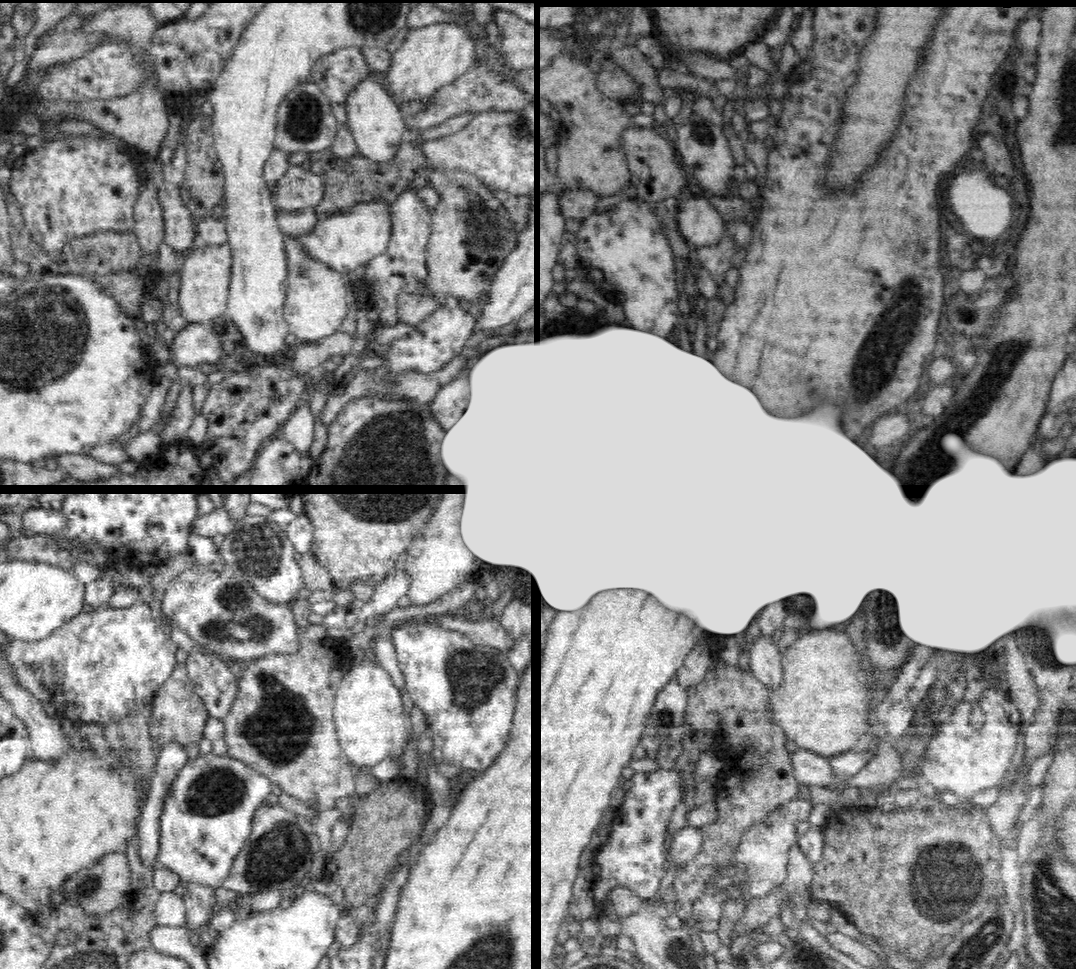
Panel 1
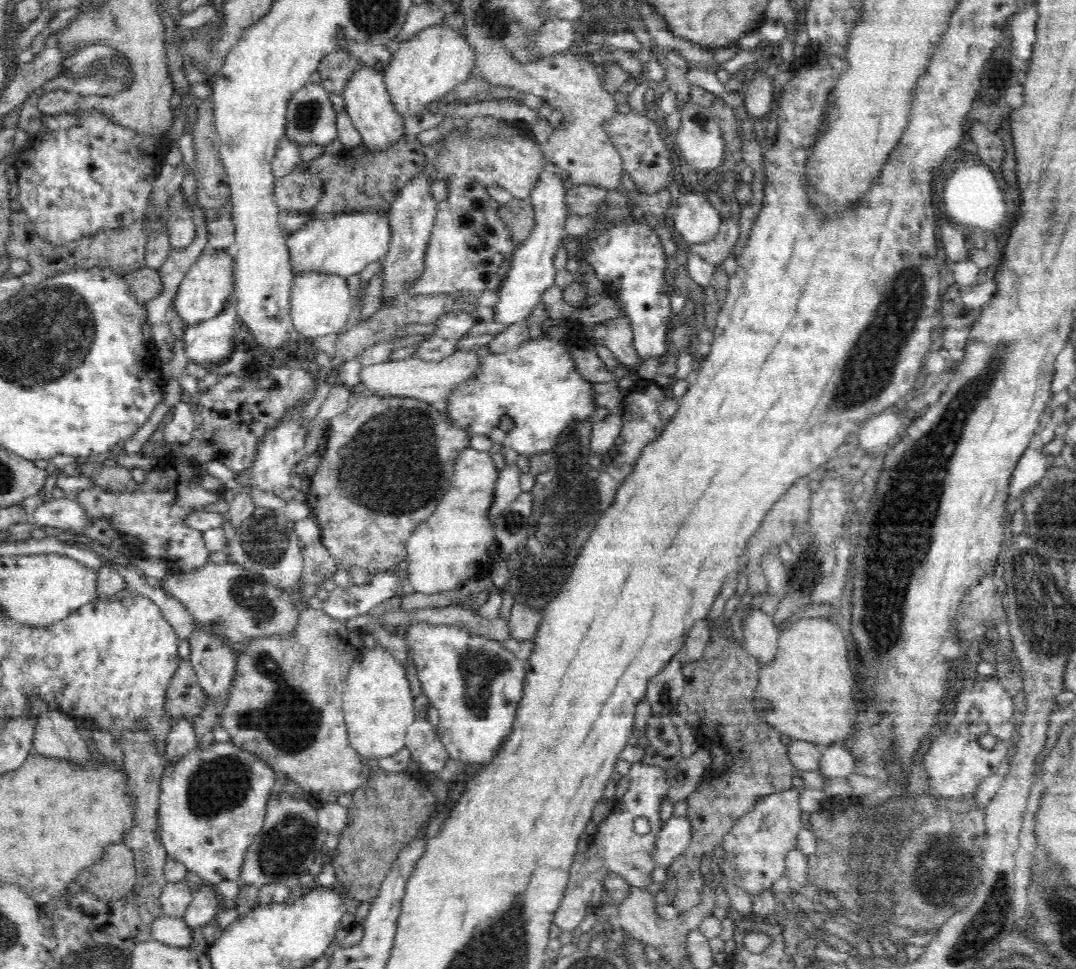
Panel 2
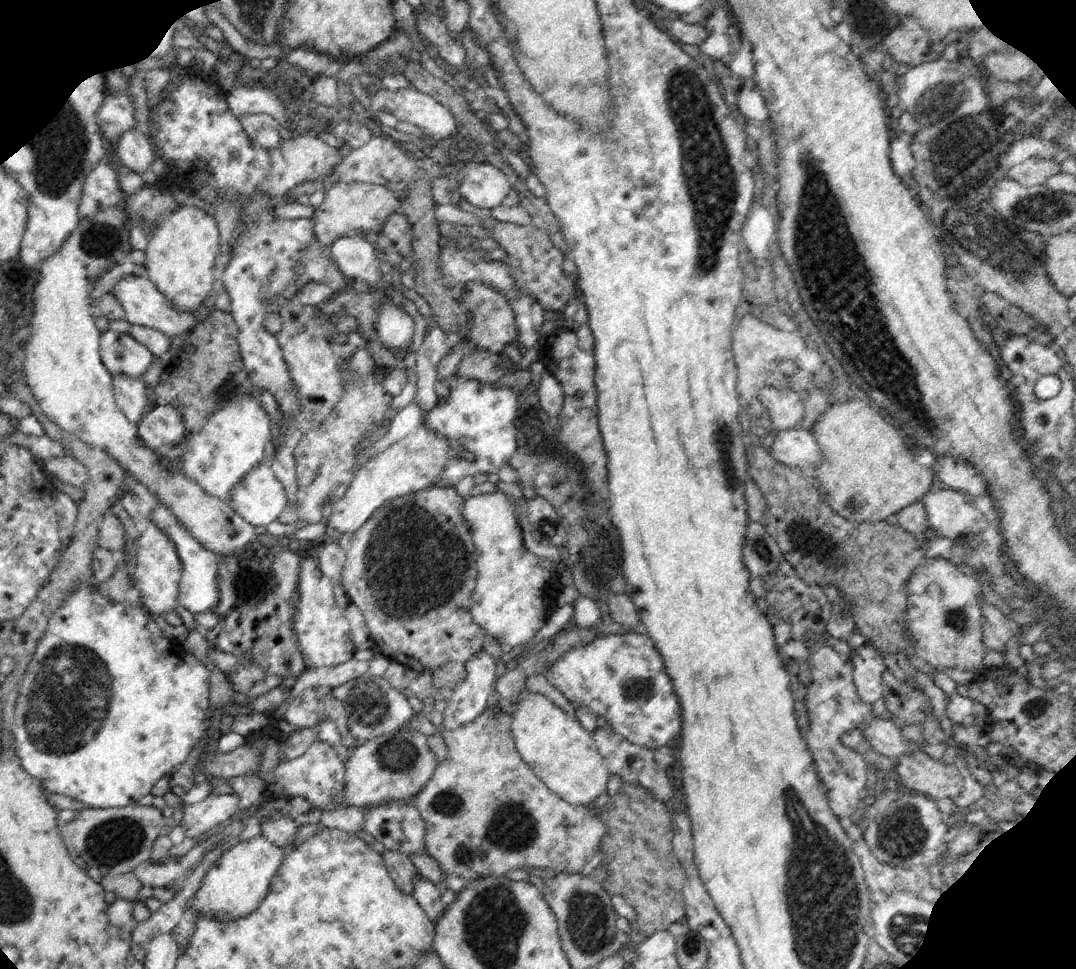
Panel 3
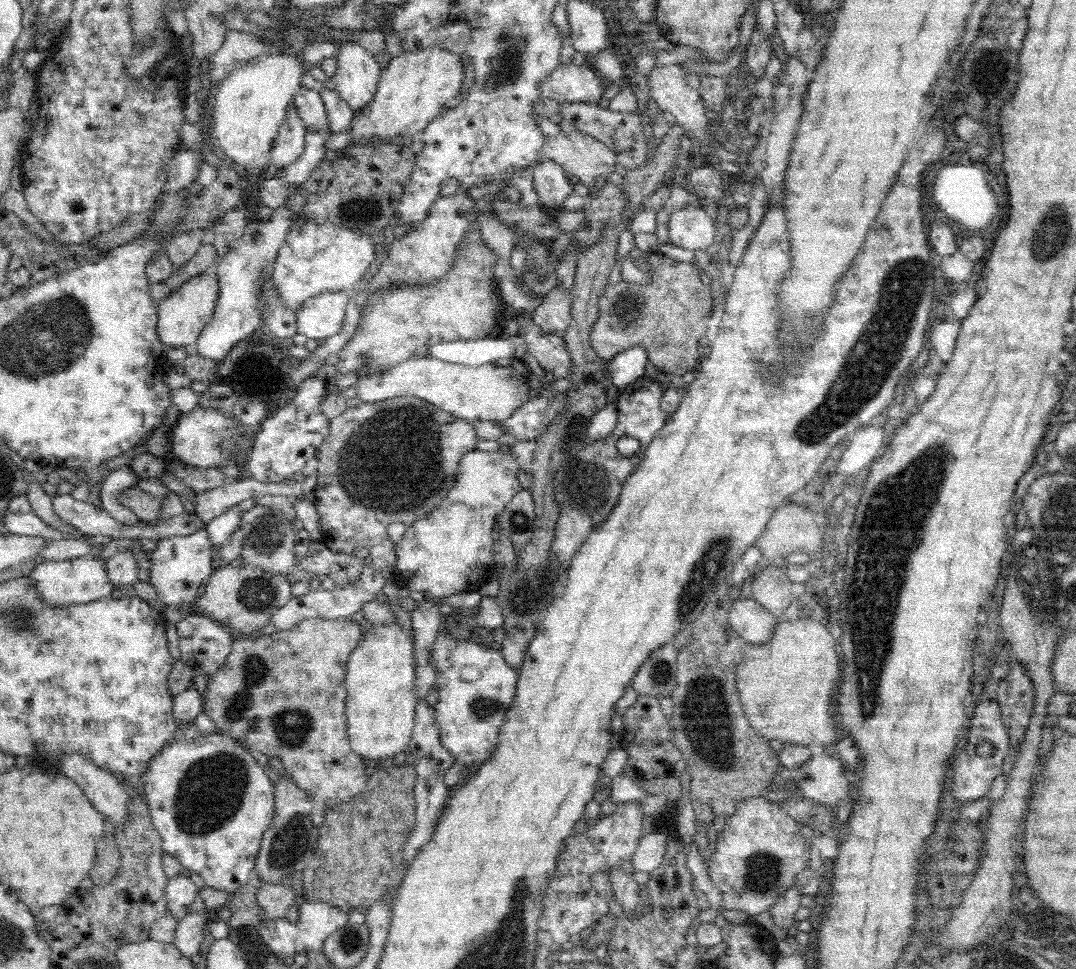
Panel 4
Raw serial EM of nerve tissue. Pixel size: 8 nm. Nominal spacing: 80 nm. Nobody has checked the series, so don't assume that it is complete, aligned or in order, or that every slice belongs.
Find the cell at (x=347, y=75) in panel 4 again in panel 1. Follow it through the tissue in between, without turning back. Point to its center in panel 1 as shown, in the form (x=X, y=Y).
(x=374, y=118)

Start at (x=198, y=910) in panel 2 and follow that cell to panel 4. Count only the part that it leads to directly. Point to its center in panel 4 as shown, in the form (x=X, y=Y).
(x=189, y=935)

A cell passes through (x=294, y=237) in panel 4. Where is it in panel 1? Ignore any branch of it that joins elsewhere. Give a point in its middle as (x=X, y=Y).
(x=346, y=243)

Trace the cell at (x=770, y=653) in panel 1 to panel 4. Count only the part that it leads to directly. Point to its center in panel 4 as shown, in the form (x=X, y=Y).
(x=753, y=624)

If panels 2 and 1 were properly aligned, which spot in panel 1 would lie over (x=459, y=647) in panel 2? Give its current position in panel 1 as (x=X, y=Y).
(x=452, y=656)

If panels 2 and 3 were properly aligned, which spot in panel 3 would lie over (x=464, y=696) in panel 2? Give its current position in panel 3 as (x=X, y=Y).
(x=621, y=693)

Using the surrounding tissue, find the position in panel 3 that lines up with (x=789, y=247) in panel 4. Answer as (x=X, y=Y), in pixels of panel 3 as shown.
(x=571, y=141)

